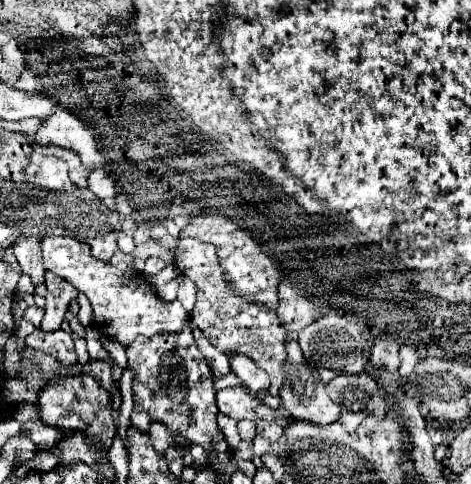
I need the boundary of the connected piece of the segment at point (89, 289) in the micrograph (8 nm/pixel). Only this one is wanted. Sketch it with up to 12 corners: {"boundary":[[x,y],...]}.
{"boundary":[[70,237],[42,239],[44,267],[94,309],[92,327],[128,347],[178,331],[180,301],[148,277],[92,257]]}

